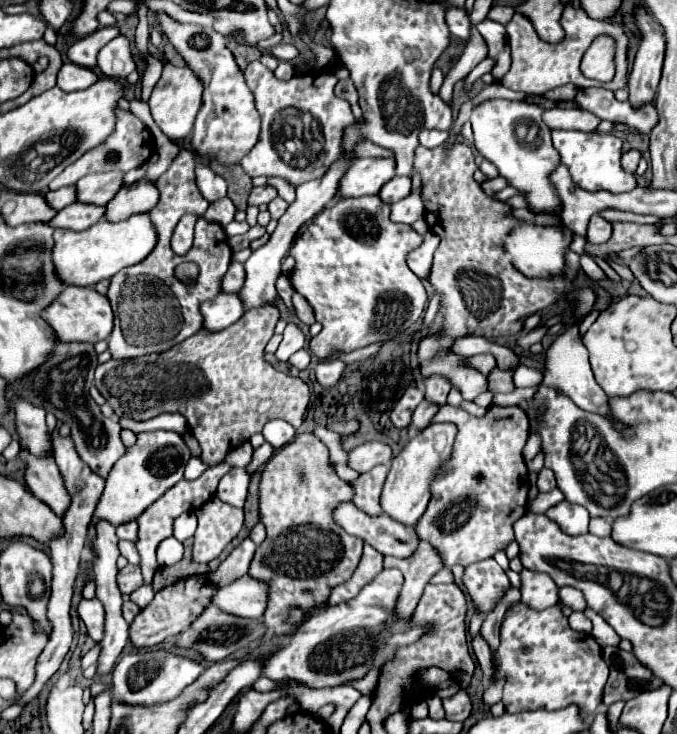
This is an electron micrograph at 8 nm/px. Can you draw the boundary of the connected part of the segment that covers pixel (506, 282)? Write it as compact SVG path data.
M454 143L448 151L446 145L440 145L436 149L426 149L418 147L416 149L416 171L422 175L424 183L424 153L430 155L430 185L424 185L424 205L426 205L426 223L432 233L436 233L442 241L434 253L434 263L432 263L432 273L430 273L430 283L436 291L442 293L442 317L444 317L444 331L440 339L424 339L418 349L418 357L422 365L436 357L438 351L436 347L448 347L452 341L458 337L466 335L478 335L486 339L494 337L508 337L514 333L514 323L522 317L530 317L536 311L542 311L550 305L554 305L564 289L580 275L580 255L572 253L570 249L566 251L566 269L562 277L526 277L522 275L508 259L504 251L506 237L518 227L518 221L510 217L512 207L504 201L496 201L490 195L484 193L478 181L474 181L474 171L476 171L475 156L472 149L466 143Z

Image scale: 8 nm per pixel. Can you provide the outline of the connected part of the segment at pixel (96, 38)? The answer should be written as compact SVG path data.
M100 27L92 35L74 41L70 45L70 49L68 49L68 59L72 63L80 65L80 67L94 69L96 67L96 55L98 55L98 51L104 47L104 43L112 41L118 35L120 35L120 31L116 27Z

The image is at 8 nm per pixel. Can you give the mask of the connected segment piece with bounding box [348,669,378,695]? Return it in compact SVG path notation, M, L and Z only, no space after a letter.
M370 669L362 679L356 679L356 681L350 681L348 685L358 689L362 695L372 695L372 691L376 689L376 679L378 679L378 671L376 669Z

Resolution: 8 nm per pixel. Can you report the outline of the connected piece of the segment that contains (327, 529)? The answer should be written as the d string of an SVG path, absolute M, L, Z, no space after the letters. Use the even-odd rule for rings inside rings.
M312 433L296 435L279 453L272 455L268 465L264 467L259 484L259 511L267 537L256 549L250 565L250 575L270 583L270 599L264 621L268 631L272 631L274 635L280 637L292 631L292 625L288 623L290 609L298 607L300 611L316 611L316 607L320 607L330 597L330 591L336 585L348 581L354 575L362 557L364 541L360 537L348 535L340 525L336 525L334 509L344 501L352 501L352 485L336 475L328 461L328 447Z

